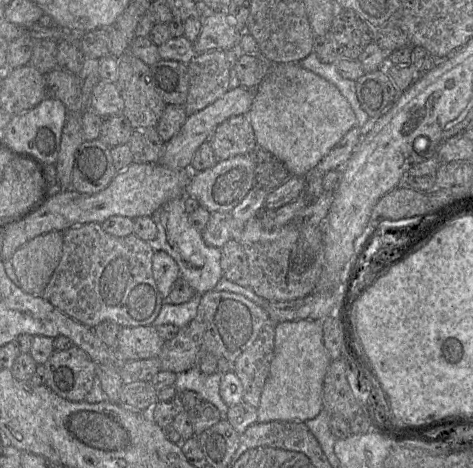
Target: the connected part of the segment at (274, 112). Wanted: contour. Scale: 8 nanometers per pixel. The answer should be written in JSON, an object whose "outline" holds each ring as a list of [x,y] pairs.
{"outline":[[[298,63],[272,64],[263,80],[254,89],[254,100],[248,112],[257,146],[263,148],[281,162],[291,175],[304,177],[324,158],[342,137],[357,124],[355,113],[338,88]]]}

